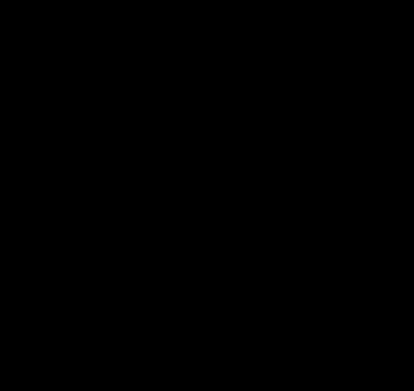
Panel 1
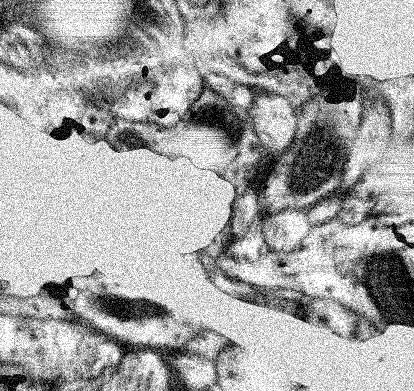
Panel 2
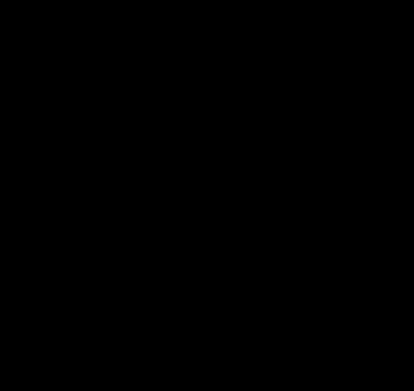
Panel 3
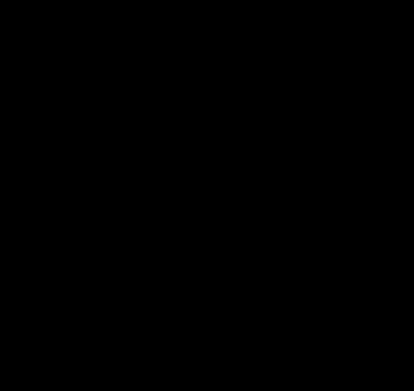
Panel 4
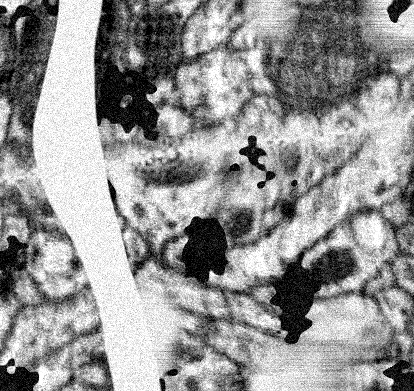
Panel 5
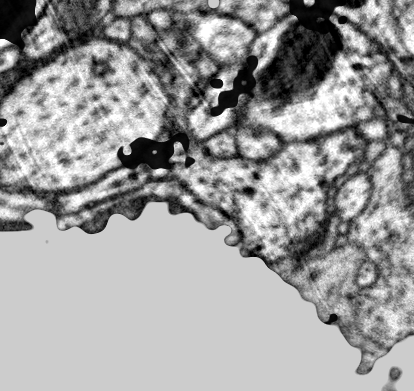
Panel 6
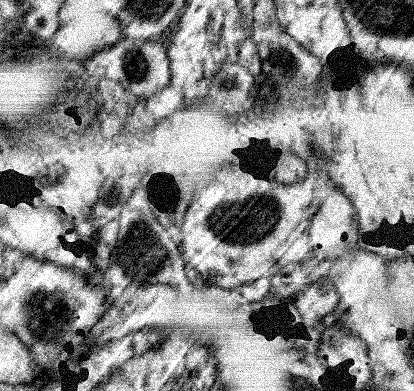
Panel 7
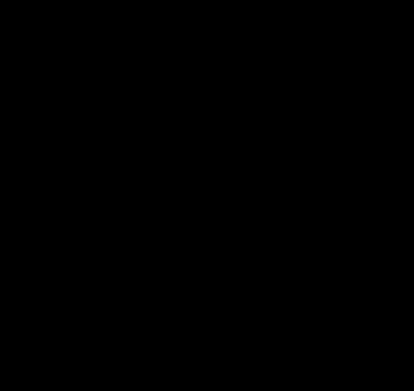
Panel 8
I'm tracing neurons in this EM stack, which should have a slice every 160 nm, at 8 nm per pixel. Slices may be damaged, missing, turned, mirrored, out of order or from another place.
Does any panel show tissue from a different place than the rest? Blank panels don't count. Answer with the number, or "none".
6

